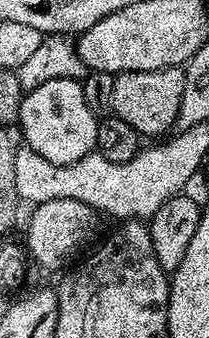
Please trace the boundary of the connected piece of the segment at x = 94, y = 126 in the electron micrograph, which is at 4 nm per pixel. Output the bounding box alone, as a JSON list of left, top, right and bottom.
[17,77,100,166]

